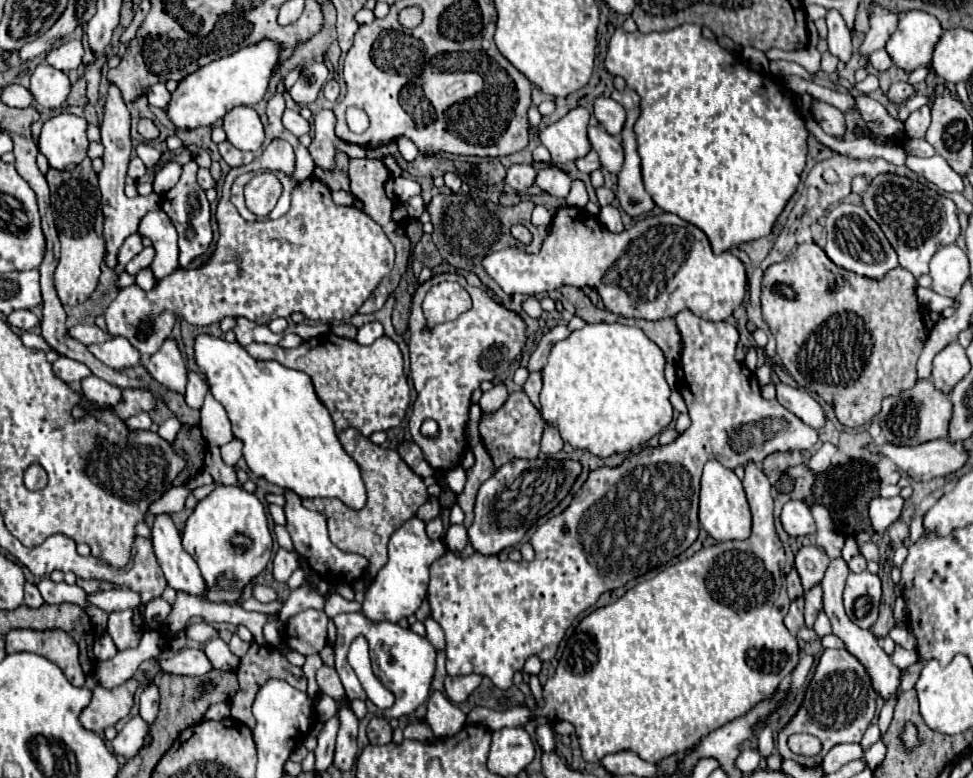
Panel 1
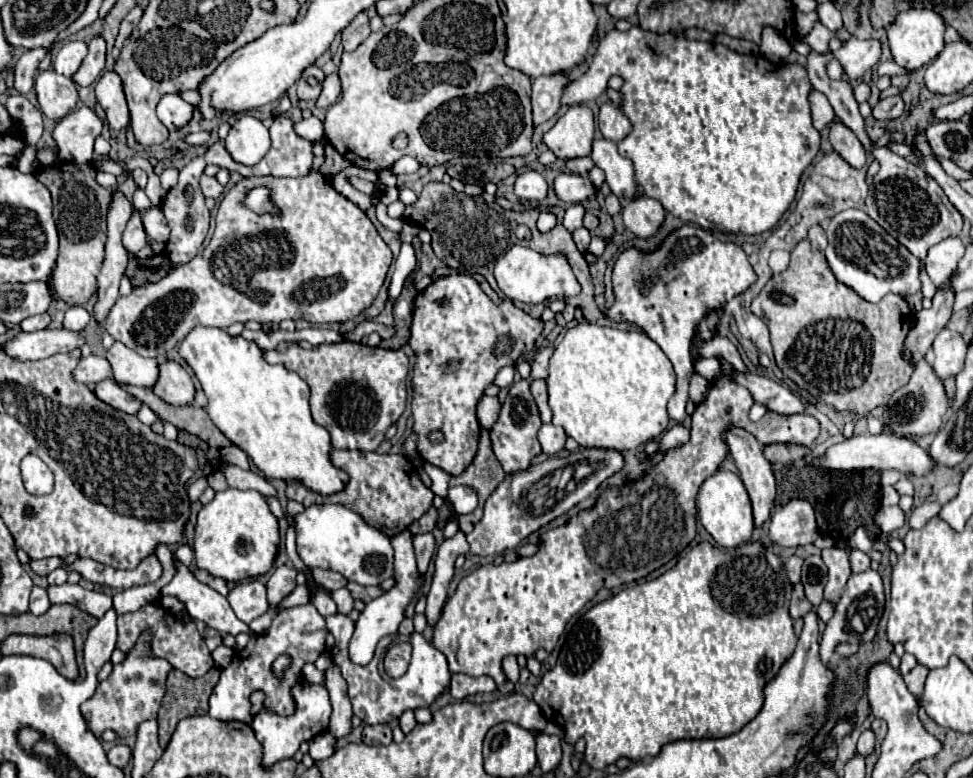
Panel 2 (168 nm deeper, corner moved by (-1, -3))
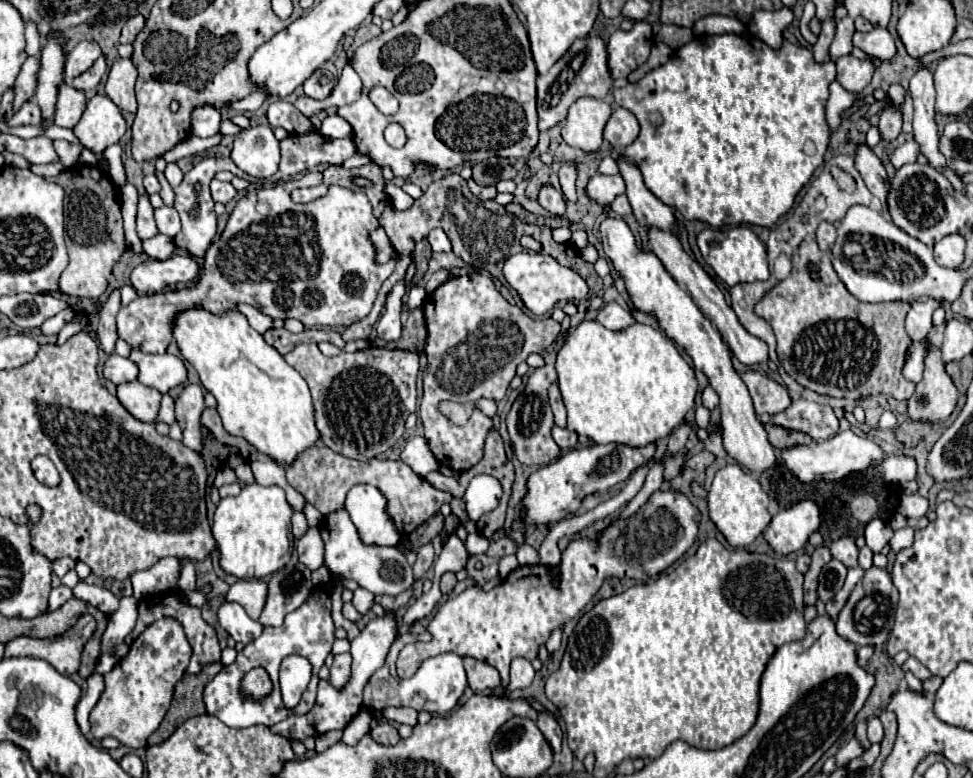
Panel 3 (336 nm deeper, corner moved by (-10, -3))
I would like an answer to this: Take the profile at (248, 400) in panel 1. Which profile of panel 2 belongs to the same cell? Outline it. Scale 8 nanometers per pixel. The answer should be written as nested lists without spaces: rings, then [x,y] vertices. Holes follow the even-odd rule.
[[[193,328],[183,338],[179,354],[191,366],[203,386],[203,392],[209,398],[207,414],[213,424],[251,458],[251,462],[257,466],[257,470],[263,472],[267,480],[299,482],[301,486],[321,496],[337,494],[349,484],[349,474],[333,466],[329,458],[331,436],[321,424],[313,420],[309,410],[309,386],[299,374],[287,370],[285,366],[271,366],[265,362],[261,348],[255,342],[247,342],[243,336],[231,338],[221,328]]]

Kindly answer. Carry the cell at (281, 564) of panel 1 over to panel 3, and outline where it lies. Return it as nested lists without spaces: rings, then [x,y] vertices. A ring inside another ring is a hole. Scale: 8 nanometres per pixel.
[[[298,562],[294,568],[282,568],[268,580],[266,606],[260,616],[262,626],[280,626],[284,616],[298,610],[312,594],[312,570]]]

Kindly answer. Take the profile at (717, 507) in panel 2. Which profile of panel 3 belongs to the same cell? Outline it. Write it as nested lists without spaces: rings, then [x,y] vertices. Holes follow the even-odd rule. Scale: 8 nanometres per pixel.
[[[728,464],[716,472],[712,488],[708,492],[708,510],[716,528],[734,548],[752,544],[772,520],[772,516],[768,514],[768,494],[760,486],[760,482],[752,474],[744,472],[738,464]]]

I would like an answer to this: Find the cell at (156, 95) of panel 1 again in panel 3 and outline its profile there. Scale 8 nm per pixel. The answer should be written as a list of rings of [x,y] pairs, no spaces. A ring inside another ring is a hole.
[[[202,106],[192,112],[192,134],[198,138],[208,138],[220,130],[220,110],[214,106]]]

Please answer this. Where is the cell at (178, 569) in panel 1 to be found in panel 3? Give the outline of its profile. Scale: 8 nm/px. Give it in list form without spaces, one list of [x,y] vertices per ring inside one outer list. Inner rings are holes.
[[[224,602],[218,610],[218,620],[222,624],[222,628],[226,628],[226,632],[242,644],[252,642],[256,636],[262,634],[264,626],[258,620],[252,620],[246,610],[240,604],[234,602]]]

